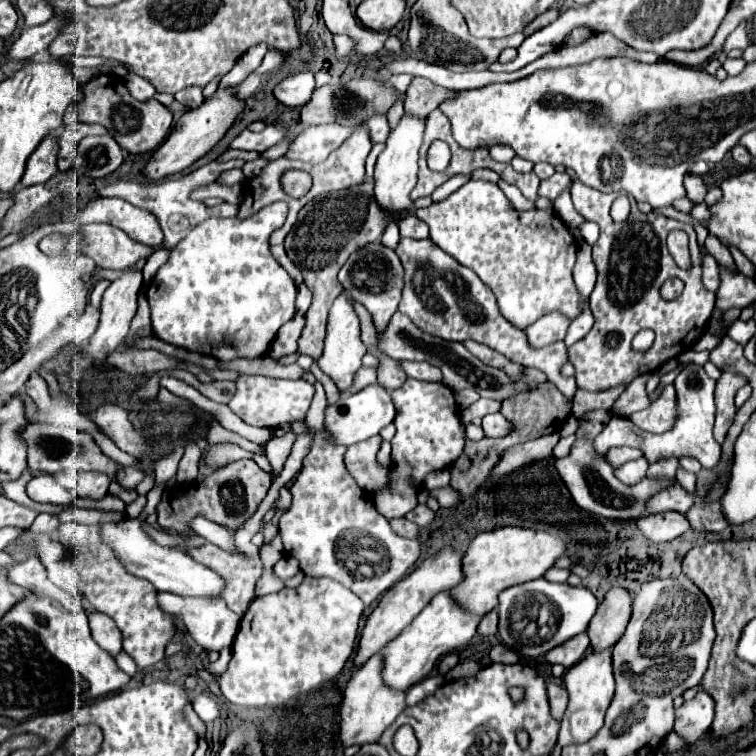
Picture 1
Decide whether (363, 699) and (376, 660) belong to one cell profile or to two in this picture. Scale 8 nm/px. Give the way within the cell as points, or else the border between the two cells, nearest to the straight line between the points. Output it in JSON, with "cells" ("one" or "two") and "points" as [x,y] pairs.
{"cells":"one","points":[[370,680]]}

